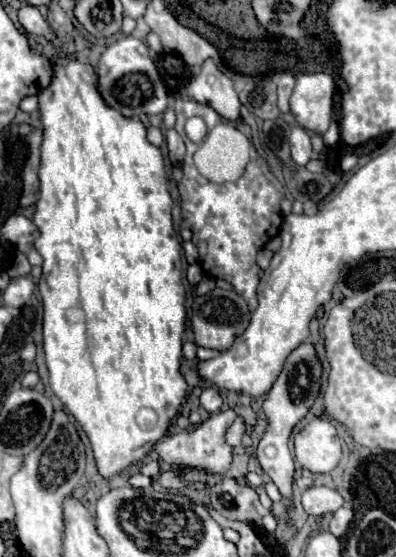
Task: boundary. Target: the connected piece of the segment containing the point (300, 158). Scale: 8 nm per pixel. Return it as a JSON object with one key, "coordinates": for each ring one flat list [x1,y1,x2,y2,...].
{"coordinates":[[292,127,292,137,290,137,290,157,296,165,306,165,312,157,312,145,306,129,302,127]]}

